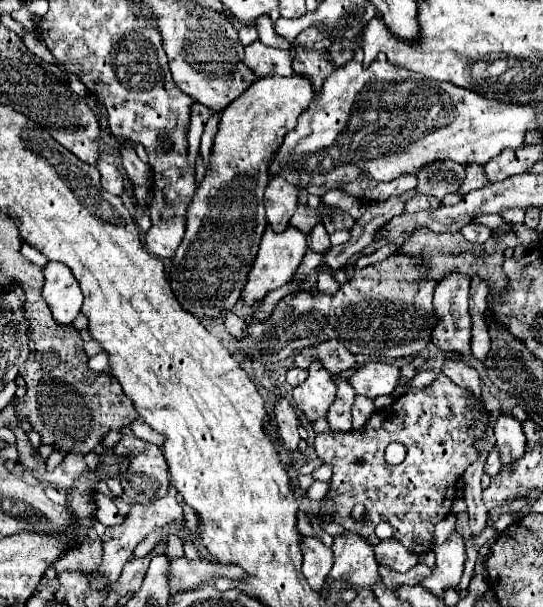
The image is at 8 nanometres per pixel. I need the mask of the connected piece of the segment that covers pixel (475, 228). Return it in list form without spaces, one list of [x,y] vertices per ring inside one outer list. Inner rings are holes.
[[[473,223],[465,225],[461,229],[461,233],[471,243],[485,243],[491,237],[491,229],[489,227],[485,227],[485,225],[473,225]]]

